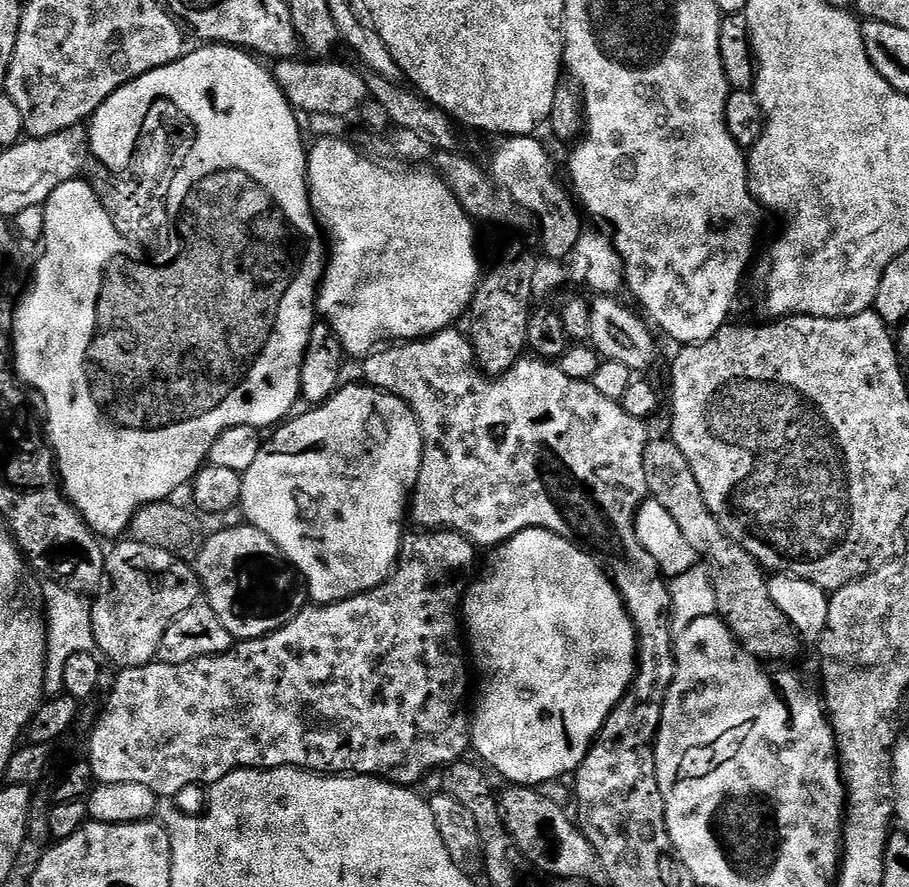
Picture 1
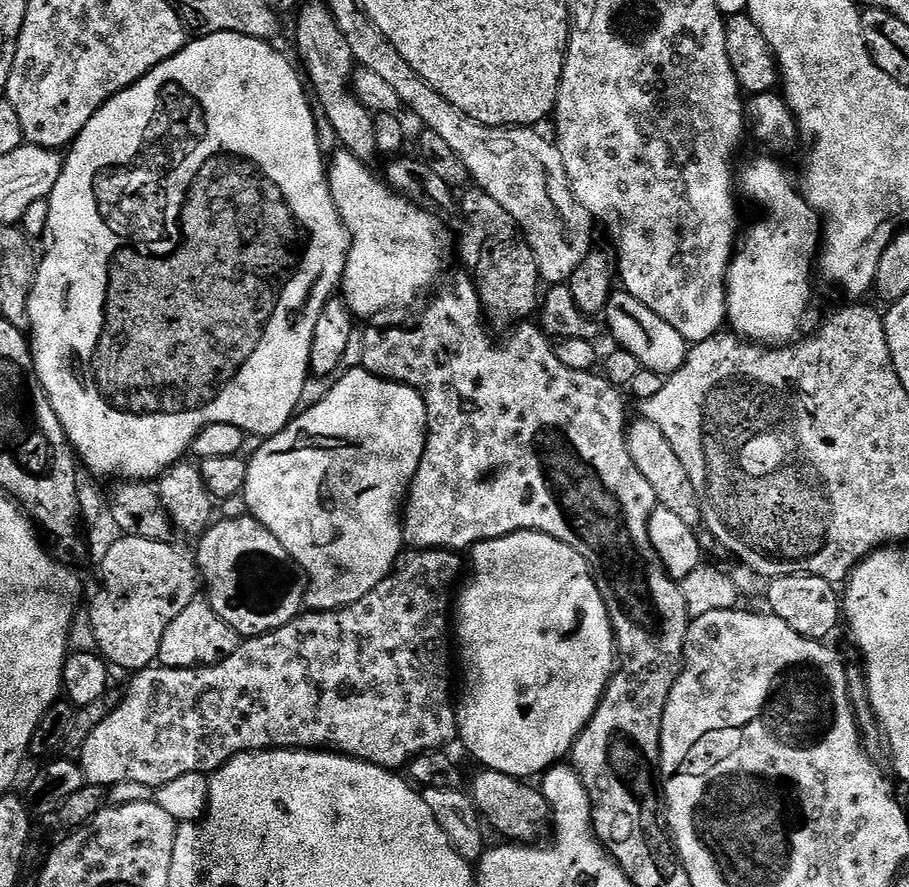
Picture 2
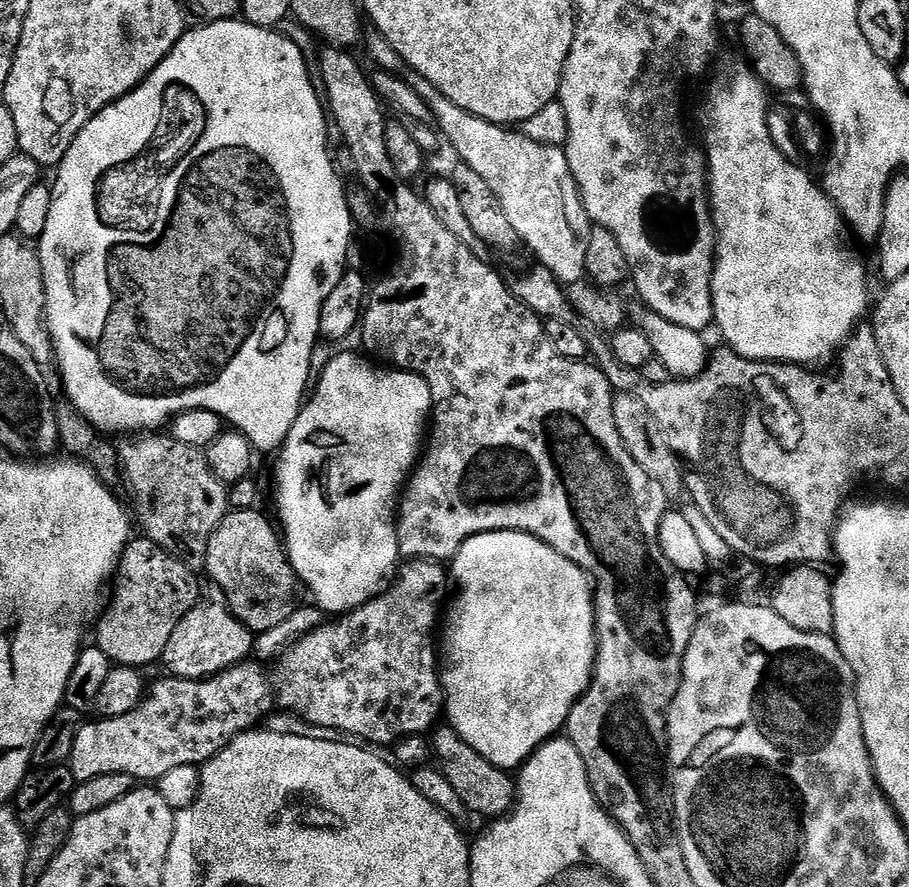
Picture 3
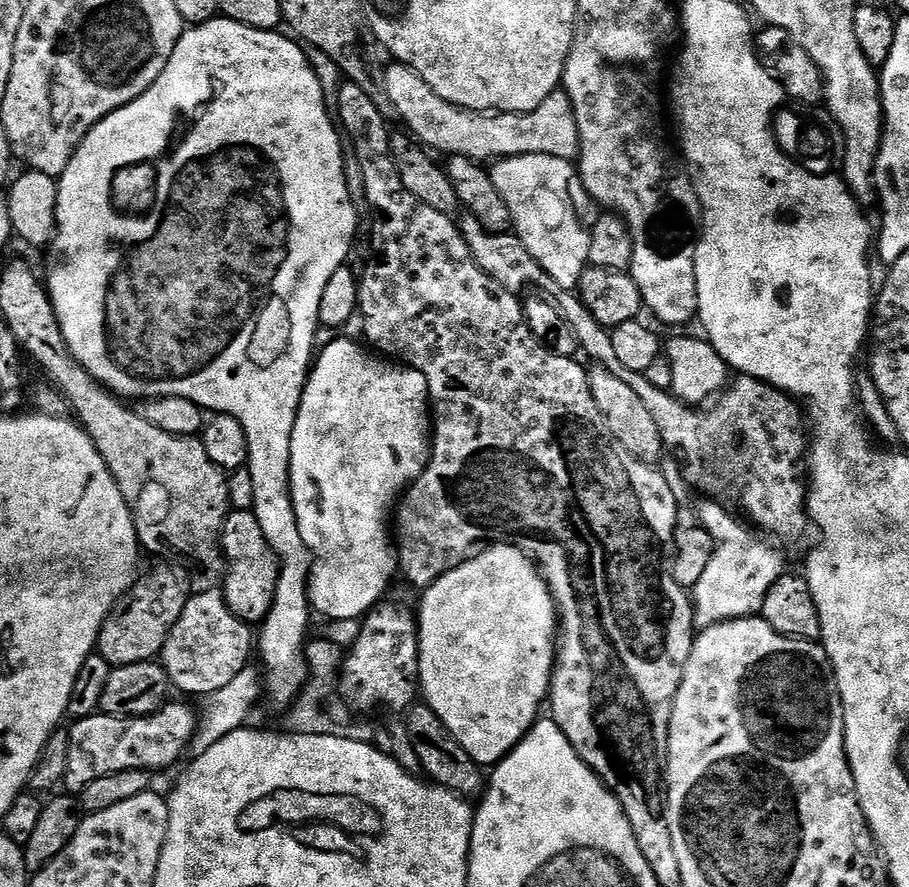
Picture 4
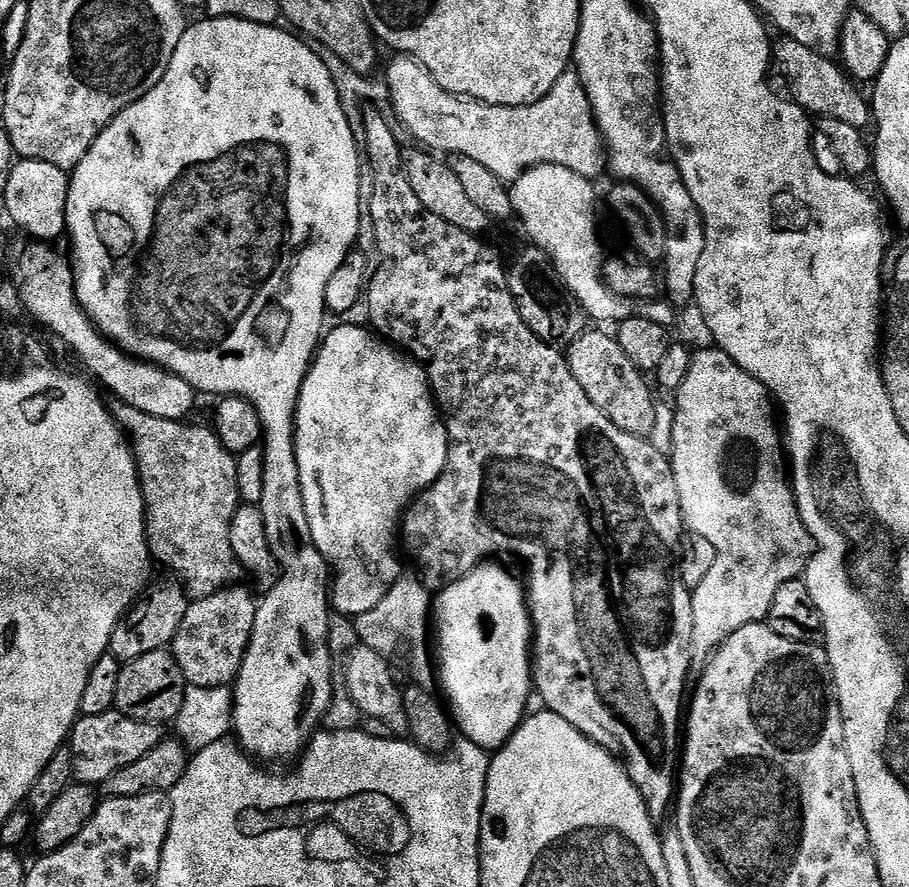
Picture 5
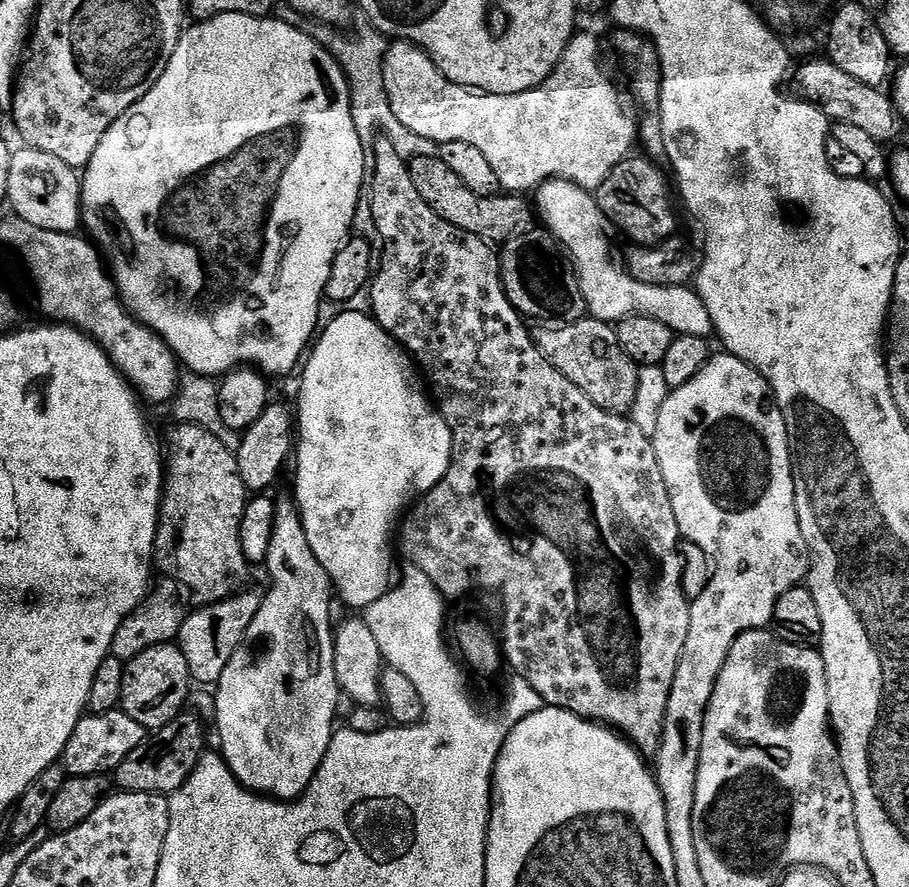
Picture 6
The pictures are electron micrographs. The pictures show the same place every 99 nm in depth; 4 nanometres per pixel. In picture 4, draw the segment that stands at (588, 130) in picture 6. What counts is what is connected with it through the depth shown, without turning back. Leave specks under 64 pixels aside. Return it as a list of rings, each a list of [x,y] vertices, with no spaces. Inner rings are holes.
[[[399,62],[389,65],[383,71],[390,102],[394,102],[400,120],[405,124],[403,127],[433,153],[444,152],[481,162],[495,162],[522,154],[550,154],[554,158],[570,161],[579,157],[578,122],[574,106],[563,90],[552,92],[550,98],[546,98],[546,102],[542,102],[542,106],[533,112],[471,112],[446,102],[446,98],[438,98],[438,94],[434,94],[434,90],[430,90],[430,86],[426,86],[424,79],[410,66]]]

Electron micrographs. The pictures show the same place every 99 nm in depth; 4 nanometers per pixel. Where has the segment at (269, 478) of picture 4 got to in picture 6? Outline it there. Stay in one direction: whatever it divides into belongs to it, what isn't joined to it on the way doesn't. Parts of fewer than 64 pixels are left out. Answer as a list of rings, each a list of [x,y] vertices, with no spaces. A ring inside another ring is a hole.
[[[295,499],[276,500],[267,568],[272,575],[272,589],[263,593],[264,601],[254,622],[250,622],[250,630],[246,630],[244,641],[238,646],[234,658],[230,658],[226,670],[222,670],[219,684],[215,685],[214,723],[220,735],[219,751],[240,786],[261,796],[291,802],[304,795],[308,783],[322,766],[322,758],[326,758],[326,750],[338,724],[336,707],[342,699],[335,678],[334,625],[329,617],[329,603],[334,596],[332,578],[322,562],[318,562],[314,550],[310,550],[304,519]]]

